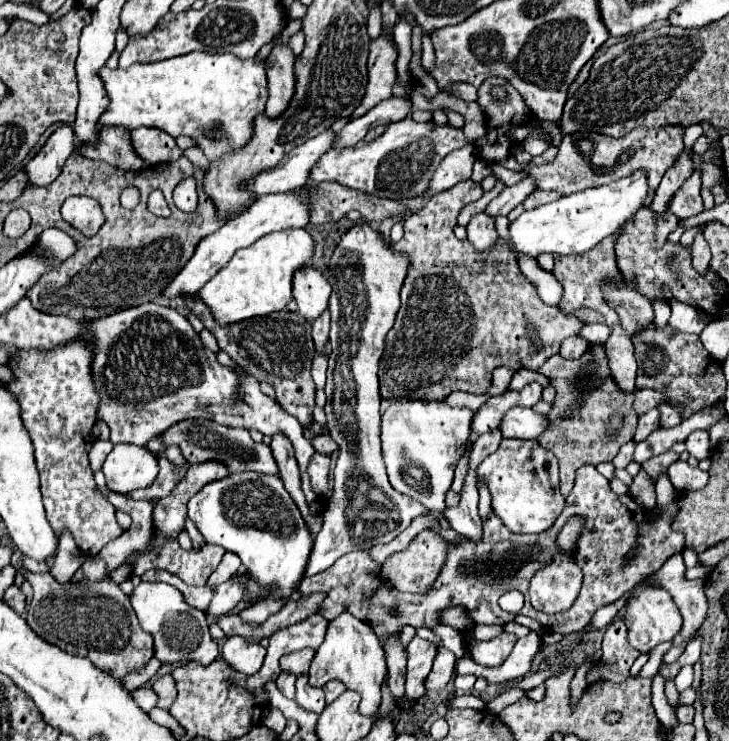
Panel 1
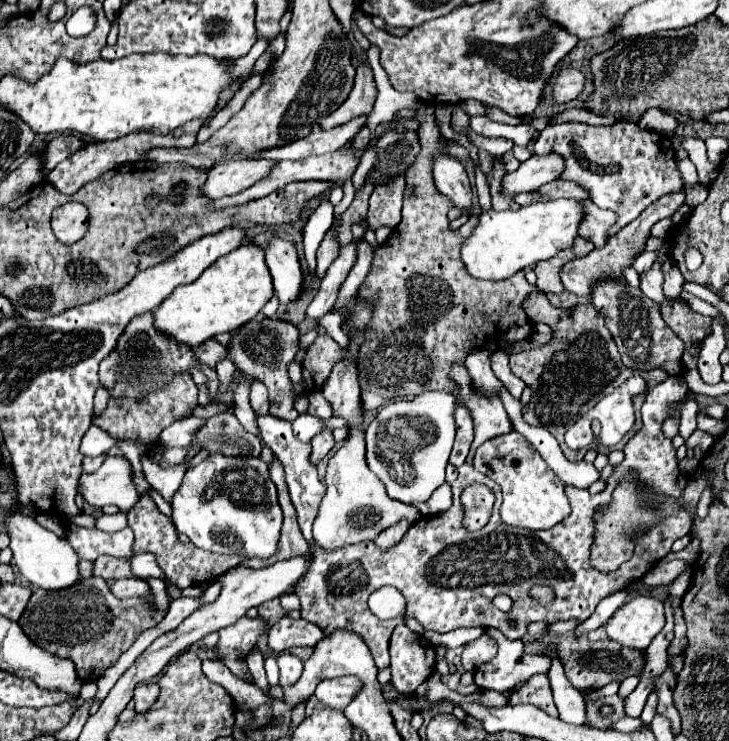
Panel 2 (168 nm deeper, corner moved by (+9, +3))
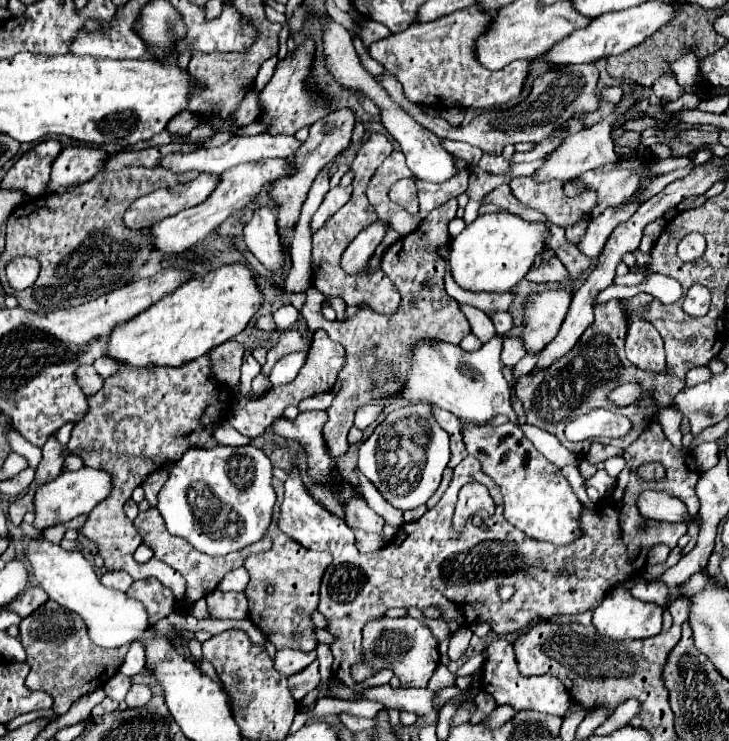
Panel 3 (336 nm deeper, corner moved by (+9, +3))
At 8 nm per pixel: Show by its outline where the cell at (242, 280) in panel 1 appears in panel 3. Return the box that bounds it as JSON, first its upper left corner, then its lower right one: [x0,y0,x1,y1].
[104,263,262,367]

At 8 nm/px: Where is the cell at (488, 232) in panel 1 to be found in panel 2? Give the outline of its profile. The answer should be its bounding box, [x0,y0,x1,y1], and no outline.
[432,153,472,215]

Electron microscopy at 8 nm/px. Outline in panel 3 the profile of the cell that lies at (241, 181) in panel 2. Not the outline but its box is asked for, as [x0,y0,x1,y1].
[124,173,220,229]

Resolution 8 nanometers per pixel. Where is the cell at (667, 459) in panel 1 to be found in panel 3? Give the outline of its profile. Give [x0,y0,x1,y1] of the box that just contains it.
[278,423,700,693]

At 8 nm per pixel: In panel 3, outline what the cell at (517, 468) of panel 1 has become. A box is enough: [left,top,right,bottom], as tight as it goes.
[464,423,582,545]

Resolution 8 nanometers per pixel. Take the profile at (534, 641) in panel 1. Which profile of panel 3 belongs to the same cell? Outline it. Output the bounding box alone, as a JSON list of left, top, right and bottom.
[480,639,570,717]

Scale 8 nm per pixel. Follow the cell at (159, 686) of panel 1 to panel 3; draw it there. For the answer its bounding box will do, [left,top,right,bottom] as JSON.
[126,685,152,707]

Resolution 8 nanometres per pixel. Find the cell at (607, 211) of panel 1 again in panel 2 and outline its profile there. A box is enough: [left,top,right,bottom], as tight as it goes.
[462,199,584,281]

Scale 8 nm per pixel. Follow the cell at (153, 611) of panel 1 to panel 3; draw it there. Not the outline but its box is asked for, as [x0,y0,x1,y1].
[102,571,132,591]

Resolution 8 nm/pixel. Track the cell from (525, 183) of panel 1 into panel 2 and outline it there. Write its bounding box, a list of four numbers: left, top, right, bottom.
[500,155,564,199]

